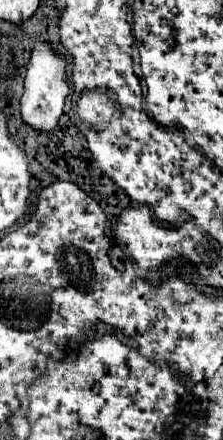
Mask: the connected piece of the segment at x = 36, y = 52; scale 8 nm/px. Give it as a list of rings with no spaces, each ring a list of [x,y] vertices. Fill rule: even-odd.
[[[37,41],[31,53],[31,61],[25,75],[25,93],[21,97],[21,119],[27,127],[35,131],[53,131],[57,127],[59,117],[63,115],[63,103],[69,93],[67,77],[65,77],[67,61],[53,53],[47,41]]]

